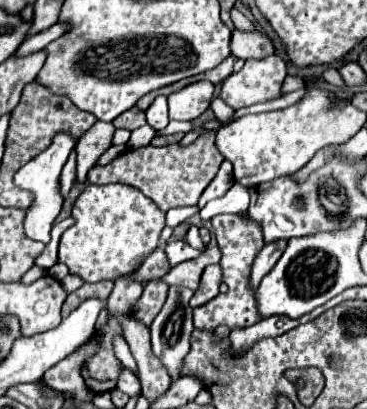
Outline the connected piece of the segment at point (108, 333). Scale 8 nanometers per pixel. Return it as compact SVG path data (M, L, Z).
M109 317L107 327L99 333L99 341L101 341L99 353L89 357L83 365L83 369L81 369L81 375L85 377L85 383L95 393L111 391L117 385L119 361L117 361L117 357L113 353L113 347L111 347L111 337L117 335L117 333L121 333L121 327L113 317Z

